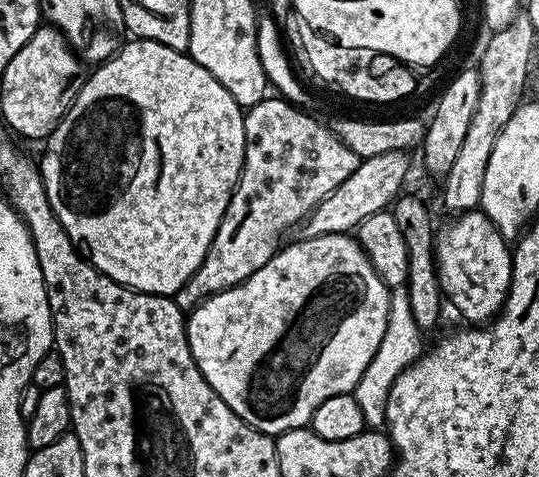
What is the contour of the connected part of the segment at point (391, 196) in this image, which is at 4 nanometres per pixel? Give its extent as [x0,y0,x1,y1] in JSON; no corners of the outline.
[300,150,411,238]

